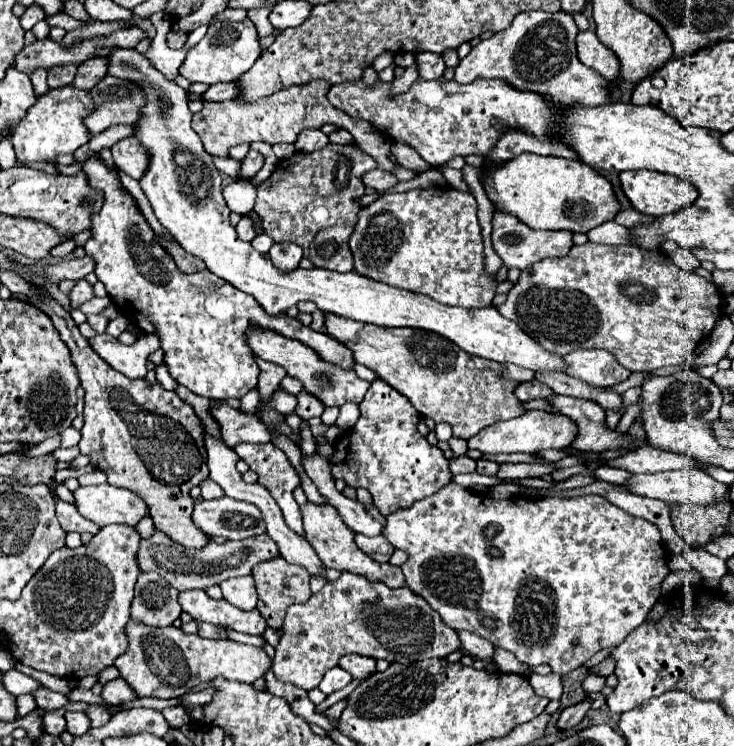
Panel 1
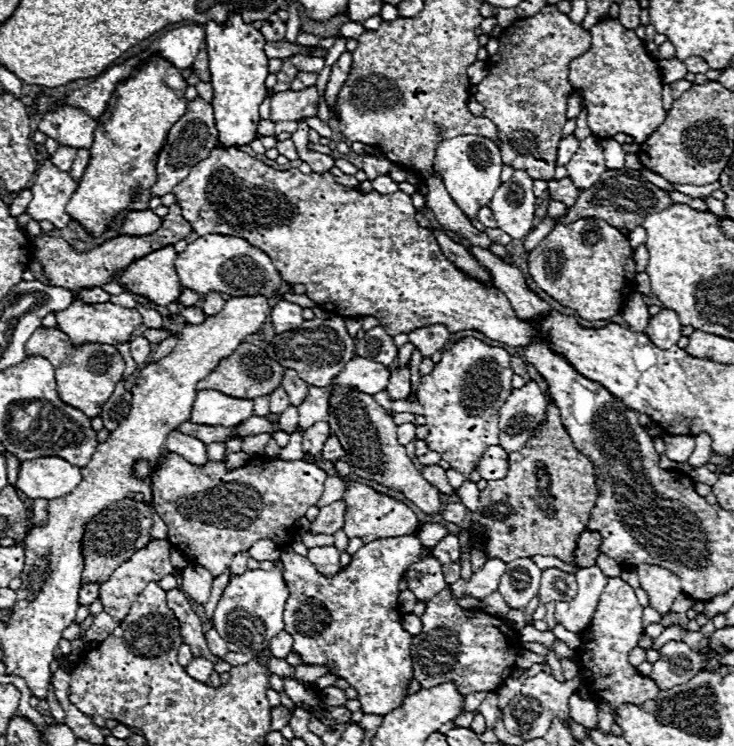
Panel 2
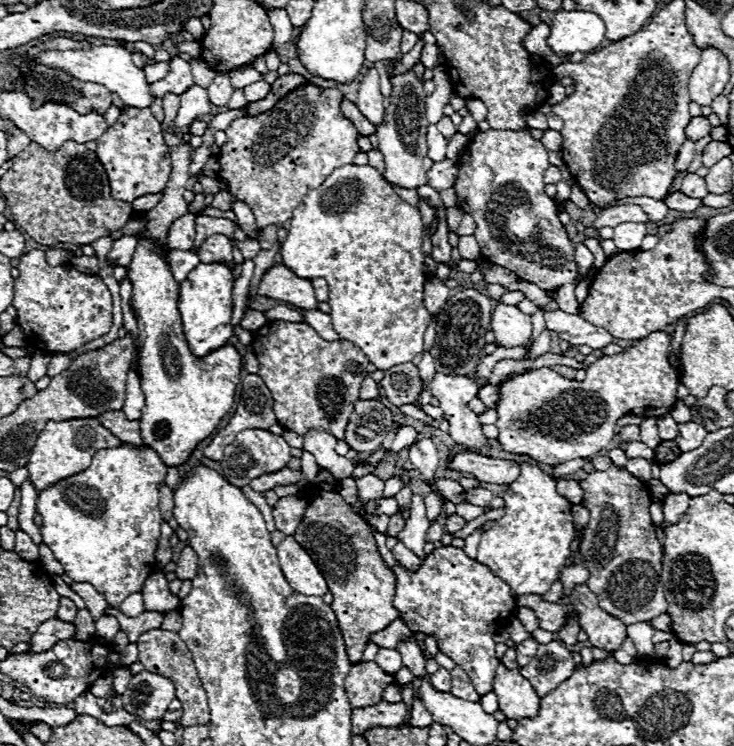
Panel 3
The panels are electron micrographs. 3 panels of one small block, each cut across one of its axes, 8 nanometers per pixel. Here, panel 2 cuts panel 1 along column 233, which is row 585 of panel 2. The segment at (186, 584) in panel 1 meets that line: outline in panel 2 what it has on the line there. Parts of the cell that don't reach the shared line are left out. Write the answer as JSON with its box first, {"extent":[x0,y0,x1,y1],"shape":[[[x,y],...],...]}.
{"extent":[538,568,578,604],"shape":[[[558,568],[542,570],[542,584],[538,590],[538,598],[542,604],[548,602],[570,602],[576,596],[578,584],[572,574],[566,574]]]}

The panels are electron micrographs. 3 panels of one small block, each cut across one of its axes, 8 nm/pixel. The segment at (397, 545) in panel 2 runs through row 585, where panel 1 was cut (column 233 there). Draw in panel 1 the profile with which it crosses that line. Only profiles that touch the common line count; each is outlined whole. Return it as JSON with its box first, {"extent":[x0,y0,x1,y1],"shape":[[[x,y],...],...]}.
{"extent":[82,152,354,400],"shape":[[[96,152],[82,162],[82,170],[92,188],[104,196],[100,212],[92,216],[92,236],[84,244],[84,250],[94,258],[94,272],[98,280],[104,282],[108,296],[120,312],[138,324],[142,332],[160,336],[164,364],[178,384],[184,384],[198,396],[216,400],[242,398],[248,394],[258,382],[254,354],[244,340],[248,324],[278,330],[282,336],[290,336],[312,348],[322,360],[342,370],[354,370],[354,354],[336,338],[314,332],[286,314],[268,316],[252,296],[236,290],[208,270],[198,274],[180,272],[166,248],[154,240],[154,230],[144,218],[138,200],[122,186],[118,168],[106,166]]]}

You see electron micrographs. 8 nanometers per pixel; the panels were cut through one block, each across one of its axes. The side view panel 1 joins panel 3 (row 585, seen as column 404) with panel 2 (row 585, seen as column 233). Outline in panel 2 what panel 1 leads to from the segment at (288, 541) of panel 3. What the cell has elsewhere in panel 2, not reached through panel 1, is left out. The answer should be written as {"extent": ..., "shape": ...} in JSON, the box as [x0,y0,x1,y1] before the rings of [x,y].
{"extent":[214,570,288,652],"shape":[[[246,570],[240,576],[232,576],[228,586],[224,588],[214,614],[214,628],[228,642],[228,650],[232,652],[266,650],[268,642],[284,630],[282,614],[286,598],[288,588],[282,580],[280,570]]]}

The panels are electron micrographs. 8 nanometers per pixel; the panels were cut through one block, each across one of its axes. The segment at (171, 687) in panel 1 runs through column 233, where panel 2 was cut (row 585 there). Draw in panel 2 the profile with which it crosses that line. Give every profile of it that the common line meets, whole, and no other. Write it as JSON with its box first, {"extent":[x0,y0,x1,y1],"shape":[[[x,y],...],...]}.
{"extent":[638,564,682,616],"shape":[[[648,564],[638,566],[638,576],[640,576],[640,586],[646,590],[650,598],[650,606],[662,616],[668,614],[672,602],[682,592],[680,578],[676,578],[676,574],[672,574],[670,570]]]}

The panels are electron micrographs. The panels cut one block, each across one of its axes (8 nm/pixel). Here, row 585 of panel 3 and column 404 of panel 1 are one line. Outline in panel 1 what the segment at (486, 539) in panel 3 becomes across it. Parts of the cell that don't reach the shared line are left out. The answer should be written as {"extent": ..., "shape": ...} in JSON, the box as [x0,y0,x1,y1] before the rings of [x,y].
{"extent":[382,484,668,674],"shape":[[[446,484],[440,488],[436,494],[414,502],[410,508],[400,508],[392,514],[386,516],[386,524],[382,530],[382,536],[394,546],[400,548],[408,554],[408,560],[402,564],[402,572],[406,578],[406,586],[422,596],[444,620],[446,626],[452,630],[466,630],[472,634],[478,634],[486,640],[490,640],[494,646],[504,648],[512,652],[520,662],[526,662],[530,666],[540,666],[540,664],[550,664],[552,672],[556,674],[566,674],[578,666],[582,666],[588,658],[592,658],[596,652],[604,648],[618,646],[626,640],[626,636],[638,628],[650,608],[656,604],[660,598],[660,584],[668,576],[668,566],[666,566],[666,550],[660,538],[660,530],[656,524],[636,518],[622,508],[608,504],[608,500],[594,496],[594,494],[584,494],[576,498],[560,498],[560,496],[542,496],[542,498],[508,498],[508,500],[496,500],[488,494],[476,494],[460,484]]]}

